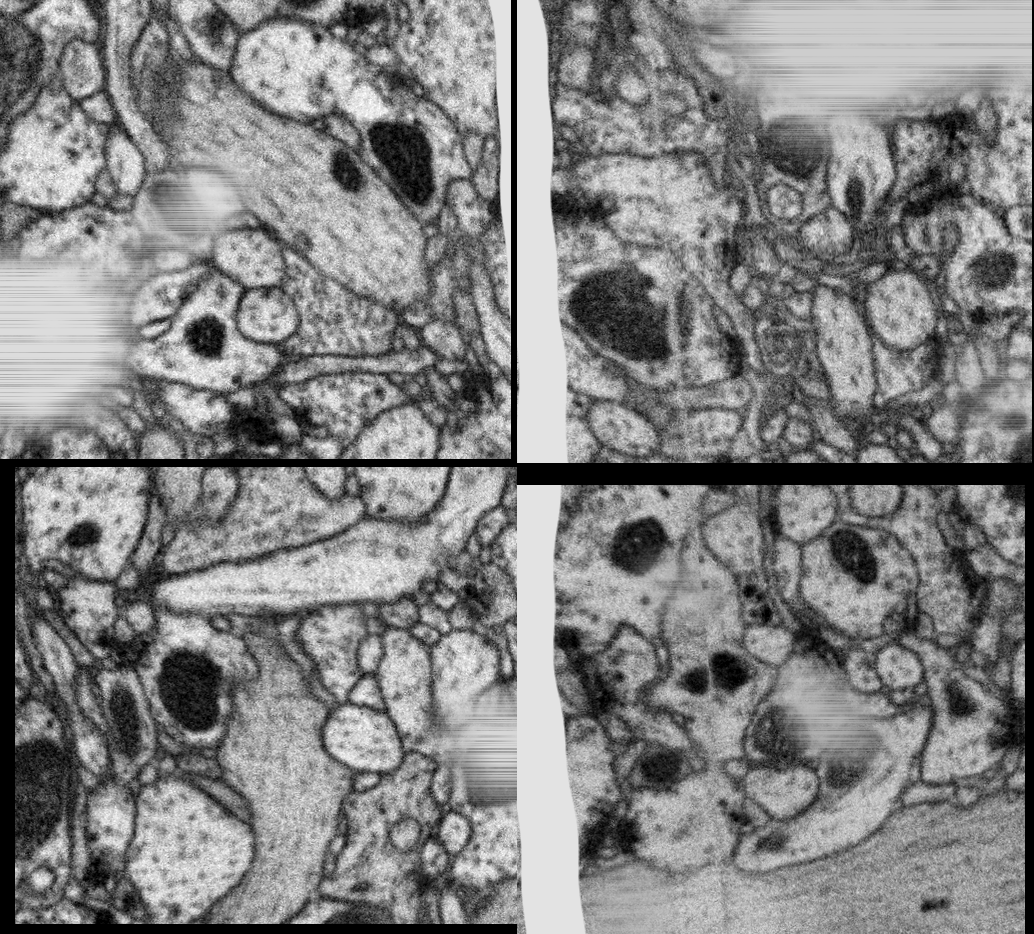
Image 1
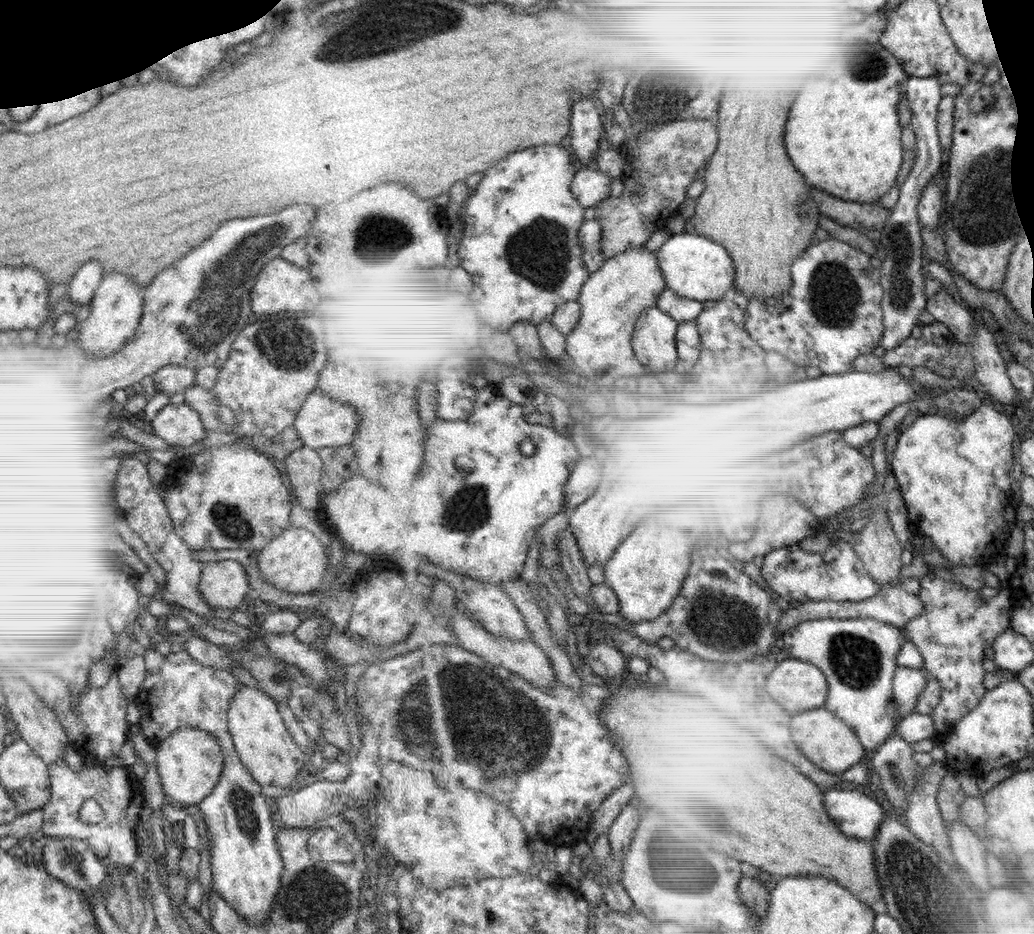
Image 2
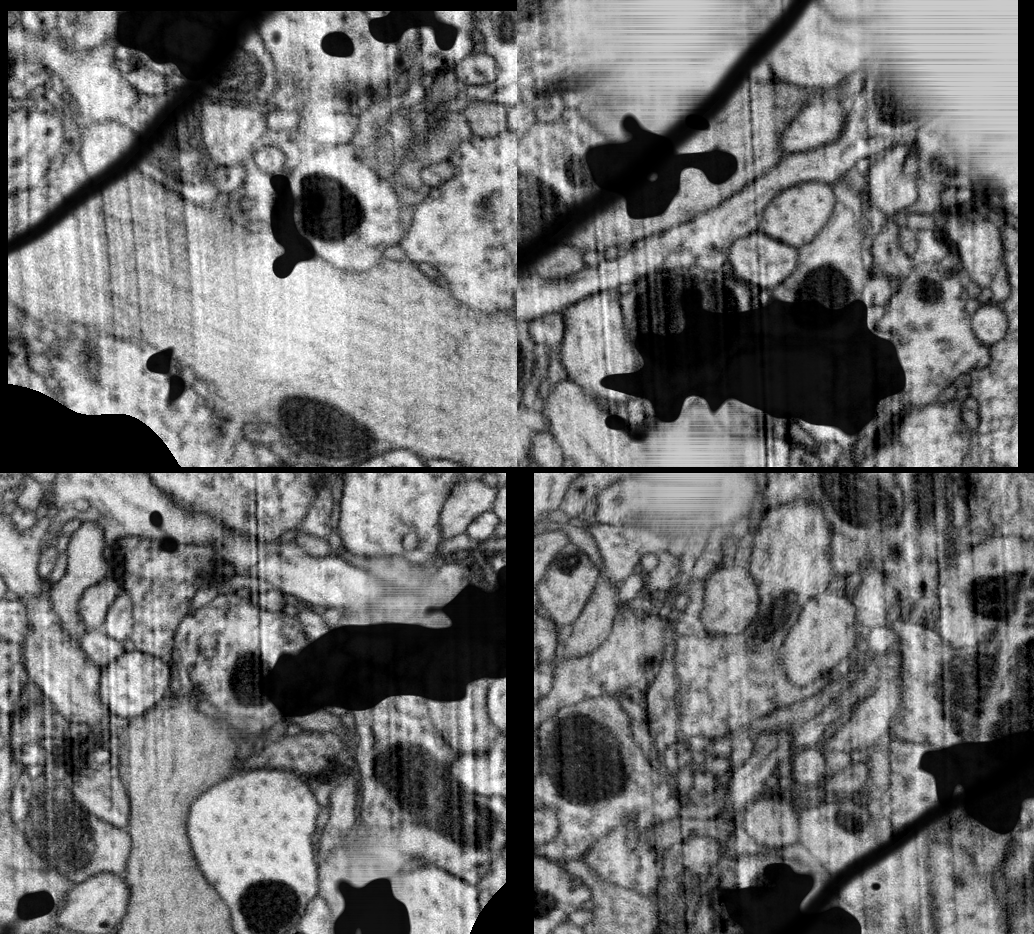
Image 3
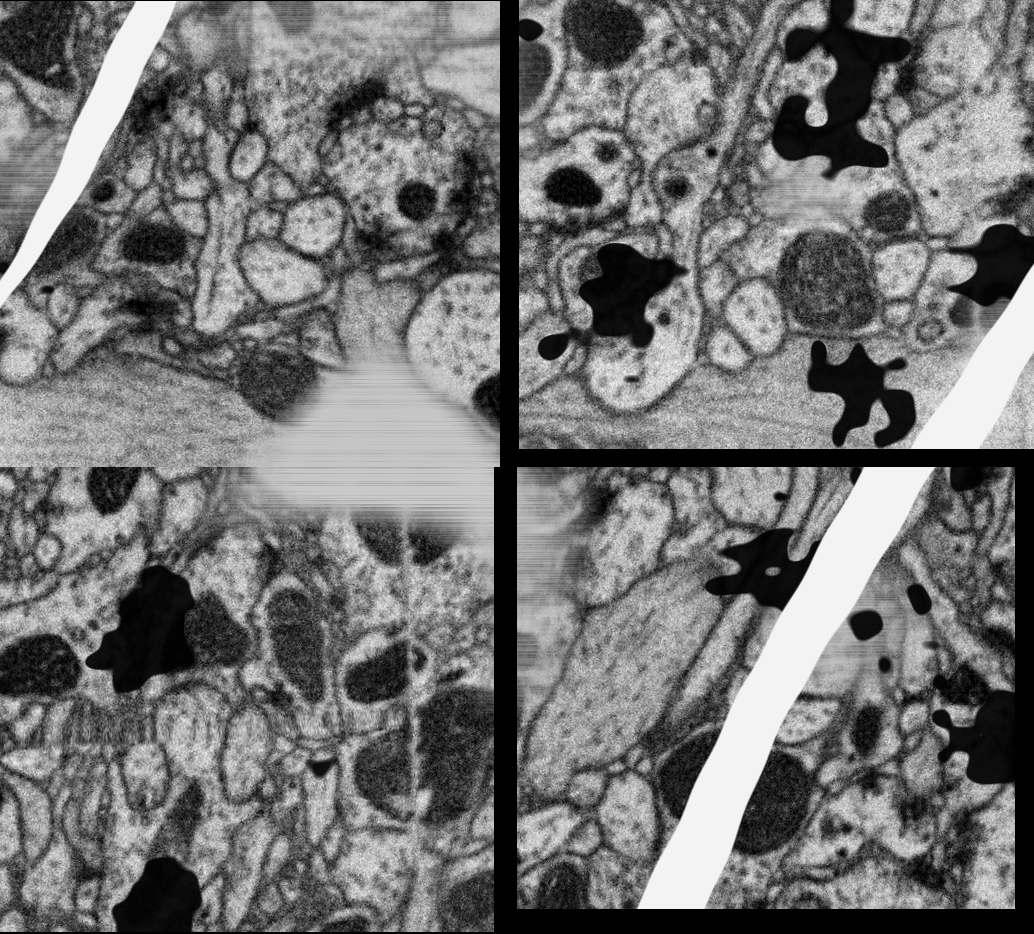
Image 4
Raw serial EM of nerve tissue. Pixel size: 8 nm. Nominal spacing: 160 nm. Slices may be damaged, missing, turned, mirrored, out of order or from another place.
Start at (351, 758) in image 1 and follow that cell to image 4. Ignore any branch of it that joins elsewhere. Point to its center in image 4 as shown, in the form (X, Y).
(313, 227)

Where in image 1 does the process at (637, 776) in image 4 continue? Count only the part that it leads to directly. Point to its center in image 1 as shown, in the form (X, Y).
(404, 472)

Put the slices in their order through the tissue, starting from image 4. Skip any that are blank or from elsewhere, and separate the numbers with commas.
4, 3, 2, 1

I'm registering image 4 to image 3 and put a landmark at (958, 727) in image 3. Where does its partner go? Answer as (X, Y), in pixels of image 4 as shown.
(393, 809)

